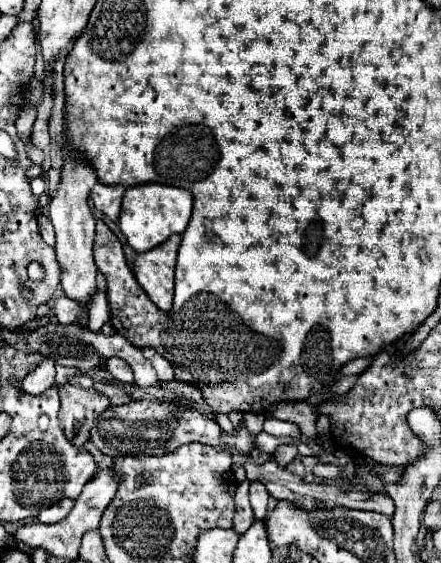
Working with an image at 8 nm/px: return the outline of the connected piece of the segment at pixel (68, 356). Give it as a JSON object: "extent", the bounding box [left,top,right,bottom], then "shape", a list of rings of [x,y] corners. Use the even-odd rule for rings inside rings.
{"extent":[23,323,159,387],"shape":[[[49,323],[41,329],[33,329],[23,333],[25,345],[29,351],[41,355],[41,357],[51,357],[55,363],[65,365],[65,367],[75,367],[79,371],[89,371],[89,369],[97,369],[103,361],[107,361],[109,357],[121,357],[125,359],[135,373],[135,383],[141,387],[149,387],[149,385],[157,385],[159,379],[151,367],[151,363],[141,355],[141,349],[133,347],[127,339],[123,339],[121,335],[103,335],[103,331],[91,331],[85,325],[79,323],[69,323],[69,325],[61,325],[61,323]]]}

